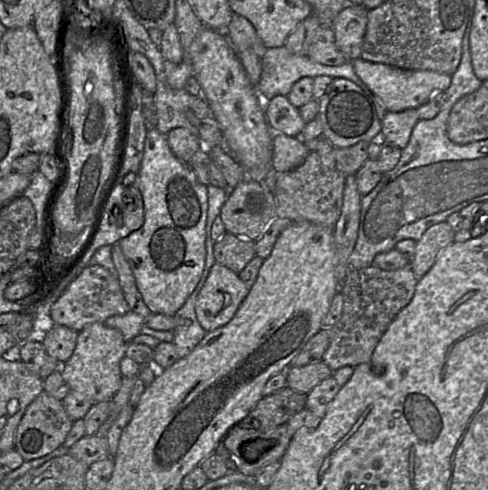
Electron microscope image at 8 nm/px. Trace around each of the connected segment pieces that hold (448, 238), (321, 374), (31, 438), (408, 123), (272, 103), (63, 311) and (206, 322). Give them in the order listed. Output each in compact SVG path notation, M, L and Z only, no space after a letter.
M447 221L428 228L421 239L417 241L414 255L409 264L416 277L422 278L434 265L441 251L458 237L459 235Z
M324 361L286 369L286 383L291 389L307 395L316 385L330 377L333 371Z
M42 391L26 408L16 429L14 449L19 452L24 461L43 457L61 446L73 421L66 414L62 401L53 398Z
M414 108L400 112L387 111L381 120L381 138L379 140L390 142L402 150L408 144L418 120L417 111Z
M276 95L264 101L263 111L273 132L300 137L306 123L299 113L299 108L293 106L287 96Z
M87 265L53 303L50 315L55 324L79 332L91 323L103 323L107 318L123 315L128 310L130 309L124 298L116 272L110 272L100 265Z
M214 263L195 300L195 314L201 327L209 332L230 321L248 291L237 273Z

